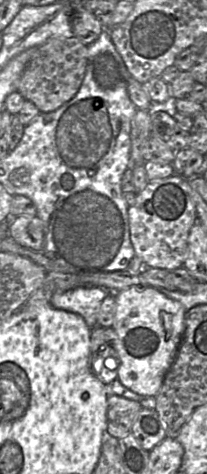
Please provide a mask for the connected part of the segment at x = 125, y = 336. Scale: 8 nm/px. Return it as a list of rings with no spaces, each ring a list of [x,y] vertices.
[[[133,285],[116,294],[115,315],[112,325],[116,332],[116,340],[113,348],[119,357],[117,379],[123,386],[144,397],[155,397],[158,394],[177,355],[185,331],[186,311],[180,302],[167,297],[157,288],[151,286]]]

